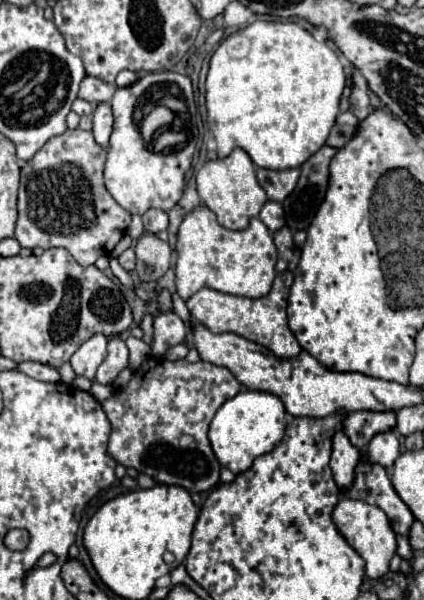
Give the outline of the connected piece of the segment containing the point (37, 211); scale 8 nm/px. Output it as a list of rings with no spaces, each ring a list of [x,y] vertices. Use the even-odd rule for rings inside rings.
[[[77,128],[51,138],[21,168],[17,242],[23,248],[61,246],[69,250],[81,266],[91,266],[99,256],[111,254],[129,228],[131,214],[123,210],[105,188],[105,160],[107,152],[93,140],[93,132]]]

